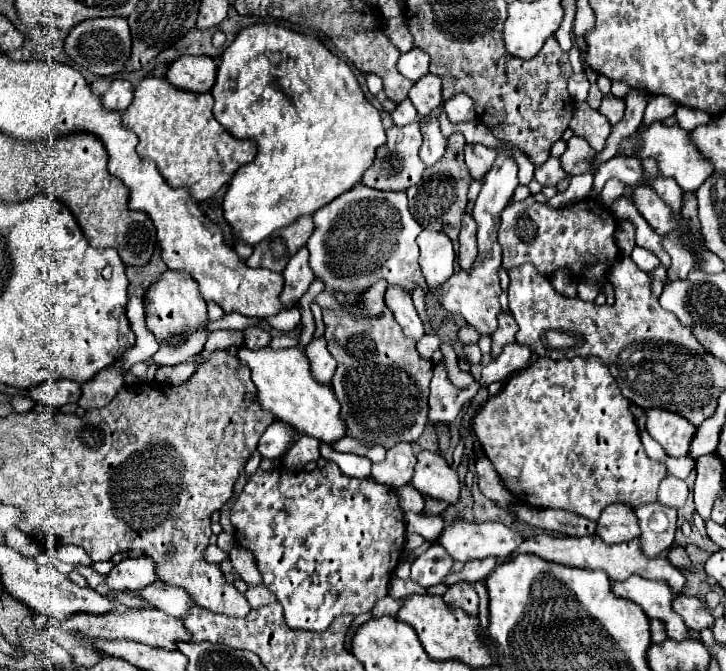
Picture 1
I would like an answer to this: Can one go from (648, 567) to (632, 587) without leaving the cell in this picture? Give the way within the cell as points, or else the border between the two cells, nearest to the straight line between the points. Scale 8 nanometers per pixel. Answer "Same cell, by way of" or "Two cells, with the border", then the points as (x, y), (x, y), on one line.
Two cells, with the border (614, 581), (625, 581), (634, 575), (651, 580), (665, 579), (670, 583), (671, 588), (675, 592), (682, 593)

